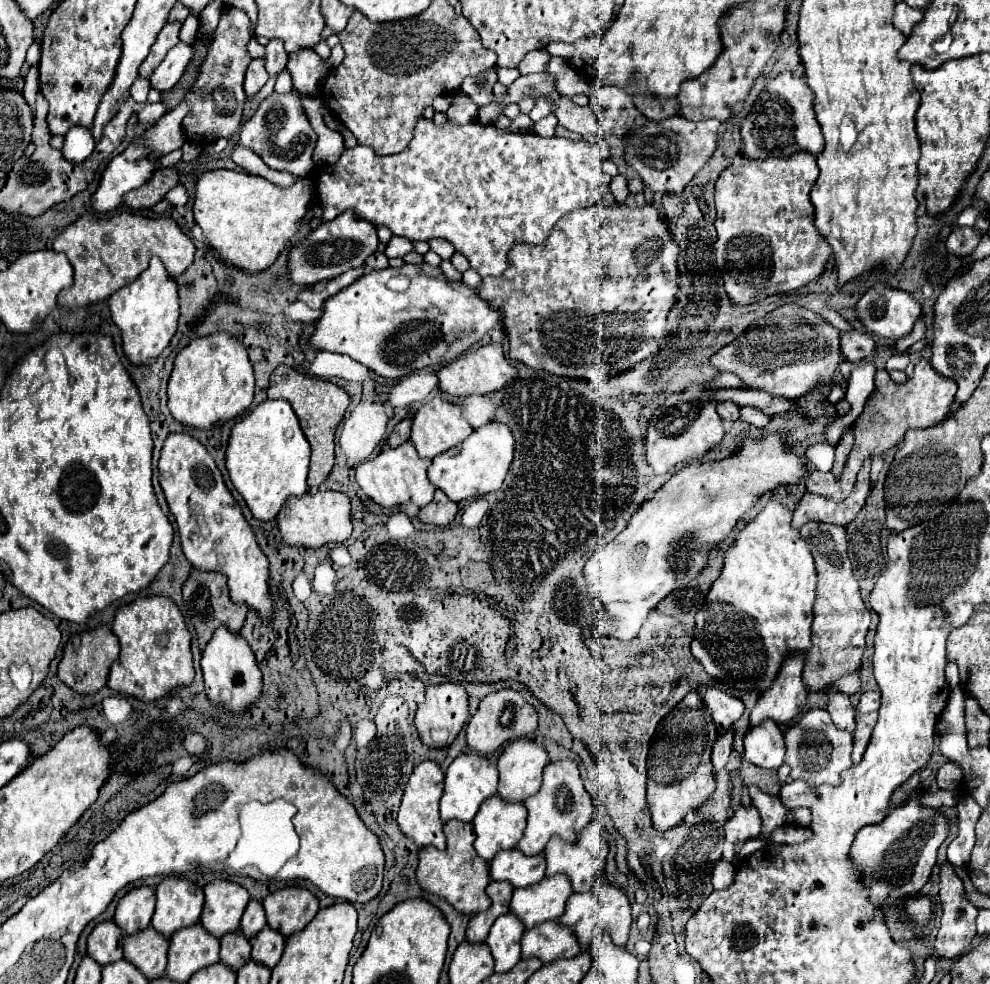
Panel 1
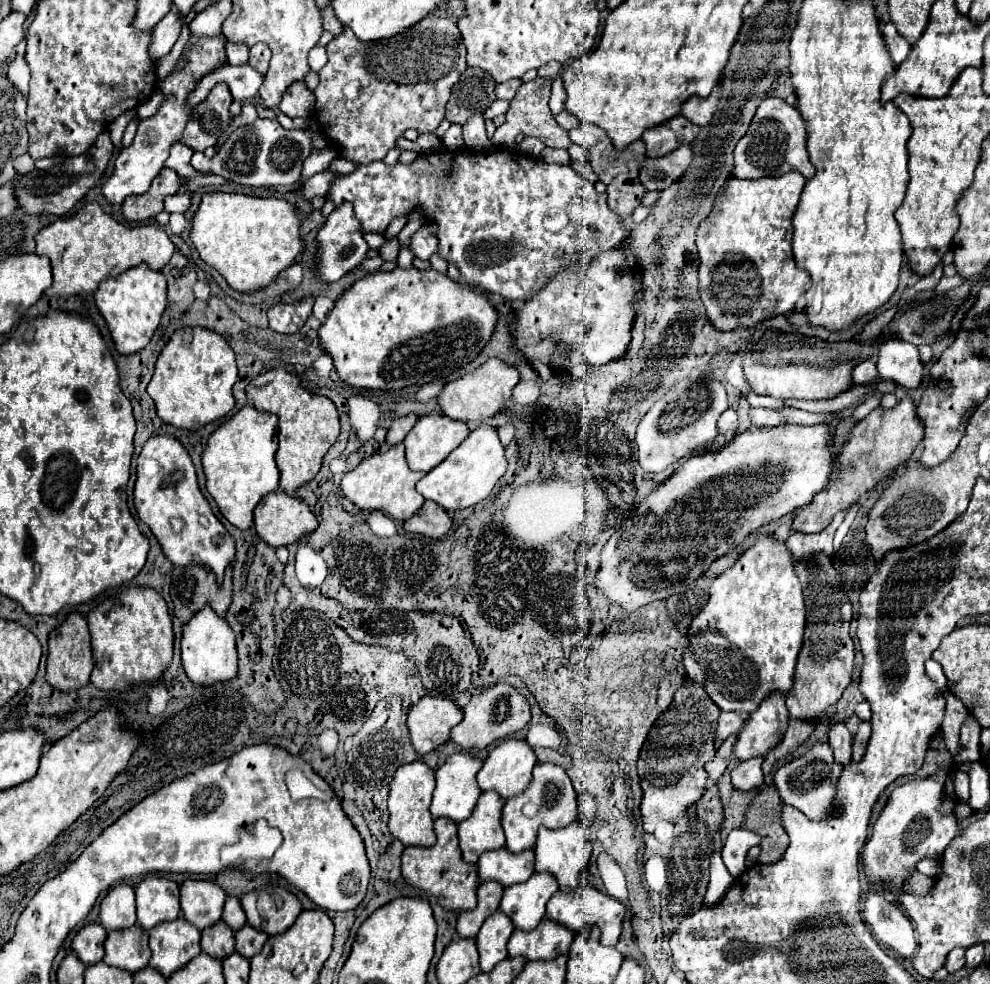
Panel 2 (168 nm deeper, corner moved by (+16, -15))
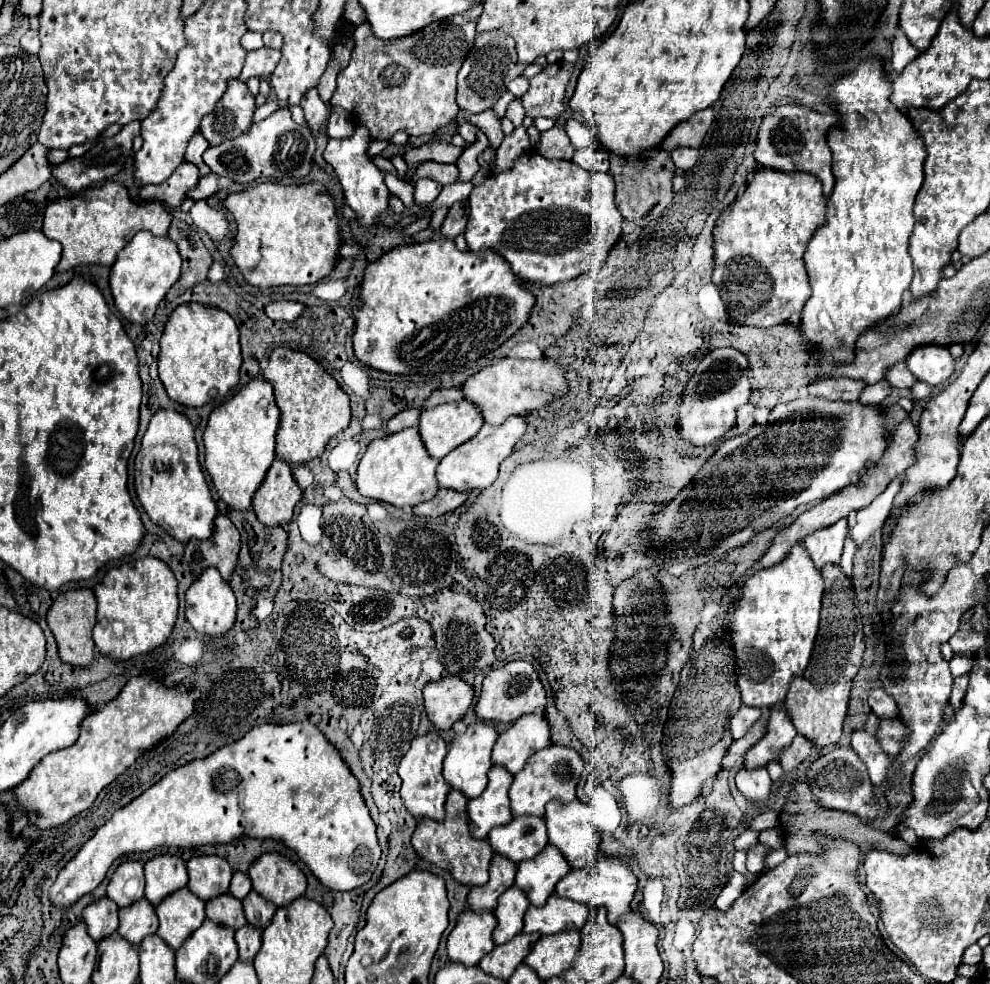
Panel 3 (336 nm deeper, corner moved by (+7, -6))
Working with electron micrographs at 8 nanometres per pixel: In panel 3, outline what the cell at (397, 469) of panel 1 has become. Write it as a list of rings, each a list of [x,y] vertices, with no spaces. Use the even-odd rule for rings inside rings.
[[[405,428],[397,434],[387,434],[383,438],[373,440],[363,454],[357,468],[357,488],[363,496],[375,498],[379,502],[387,502],[391,506],[415,506],[417,502],[425,502],[433,498],[439,490],[435,478],[437,460],[429,458],[425,444],[421,442],[417,428]]]

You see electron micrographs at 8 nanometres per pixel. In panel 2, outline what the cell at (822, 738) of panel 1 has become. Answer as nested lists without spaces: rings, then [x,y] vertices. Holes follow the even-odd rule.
[[[818,741],[804,755],[792,759],[790,763],[780,765],[774,771],[774,785],[780,793],[782,803],[792,805],[792,807],[800,809],[812,821],[818,821],[818,819],[824,819],[824,815],[828,815],[828,811],[832,807],[832,799],[836,793],[836,781],[838,781],[842,769],[844,767],[834,761],[828,743]]]

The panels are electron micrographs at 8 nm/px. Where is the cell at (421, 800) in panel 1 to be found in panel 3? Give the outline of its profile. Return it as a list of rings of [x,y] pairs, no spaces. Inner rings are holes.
[[[429,732],[425,736],[415,738],[411,742],[411,748],[407,750],[407,754],[399,762],[397,774],[403,780],[401,798],[407,806],[407,810],[417,818],[423,818],[423,816],[433,818],[433,820],[443,820],[445,818],[445,798],[449,794],[449,786],[445,786],[445,778],[441,774],[445,754],[447,754],[445,740],[439,734]]]

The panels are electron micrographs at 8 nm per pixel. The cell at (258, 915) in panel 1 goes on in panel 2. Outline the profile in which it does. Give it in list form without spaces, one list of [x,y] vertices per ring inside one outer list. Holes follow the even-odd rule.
[[[228,897],[226,905],[224,905],[224,913],[222,913],[222,921],[232,929],[232,931],[240,931],[240,927],[246,925],[246,915],[244,909],[240,905],[240,901],[236,897]]]

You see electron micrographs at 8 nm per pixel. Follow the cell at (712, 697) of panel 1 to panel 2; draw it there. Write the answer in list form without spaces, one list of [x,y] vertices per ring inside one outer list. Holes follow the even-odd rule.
[[[720,711],[720,717],[718,717],[718,727],[716,727],[716,749],[724,743],[724,739],[728,735],[734,735],[738,733],[740,729],[744,727],[744,719],[738,715],[738,713],[726,713],[726,711]]]

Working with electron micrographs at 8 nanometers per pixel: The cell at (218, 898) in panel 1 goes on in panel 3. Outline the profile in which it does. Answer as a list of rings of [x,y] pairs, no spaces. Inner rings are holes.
[[[193,856],[187,862],[187,870],[189,870],[187,886],[201,900],[215,898],[229,890],[233,870],[221,856]]]

